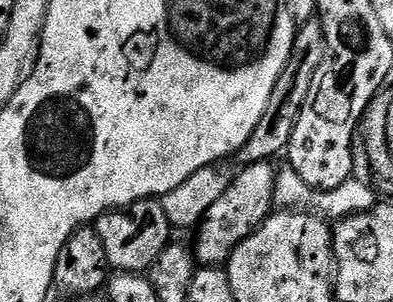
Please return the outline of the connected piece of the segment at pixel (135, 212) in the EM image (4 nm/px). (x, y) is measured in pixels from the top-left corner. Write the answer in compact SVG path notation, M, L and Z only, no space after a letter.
M143 198L133 206L126 206L119 210L110 210L97 218L94 228L98 236L102 236L102 245L106 247L106 260L109 267L116 272L130 272L144 274L158 260L162 248L170 244L168 238L174 234L174 227L166 218L163 204L154 198Z

